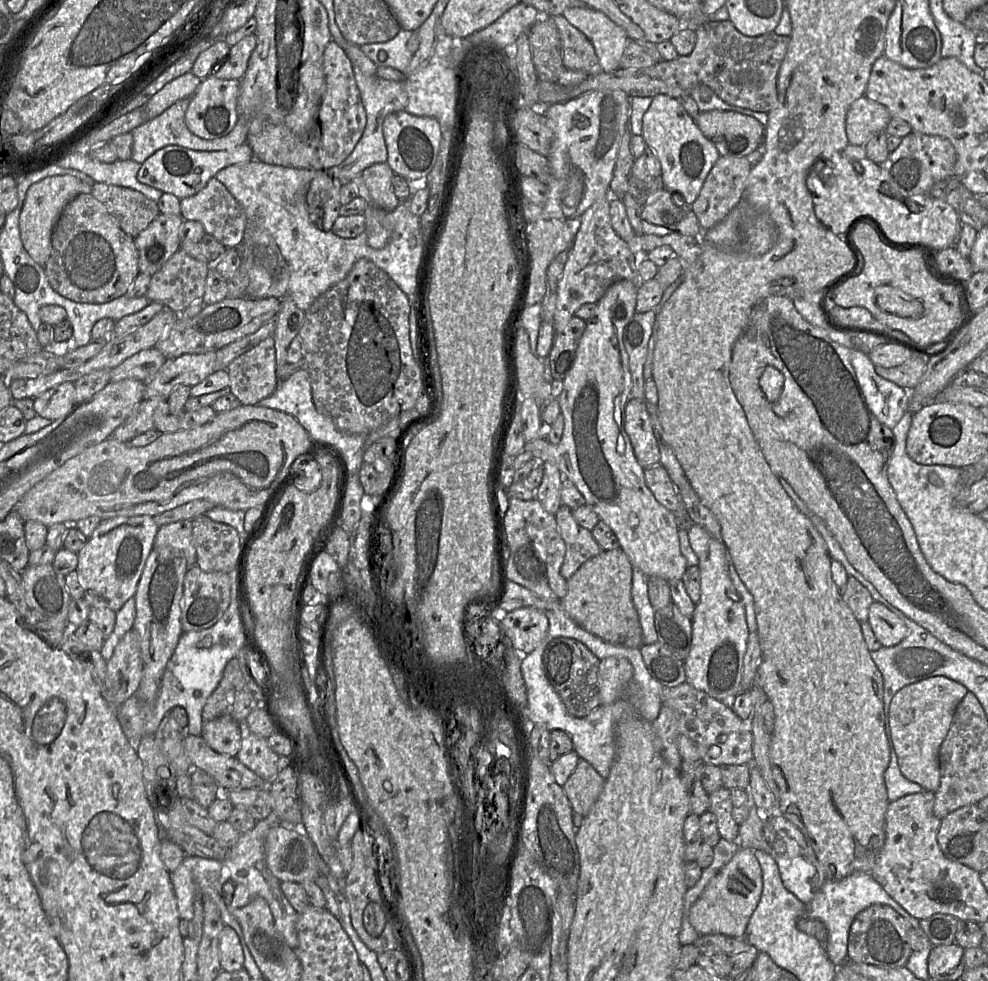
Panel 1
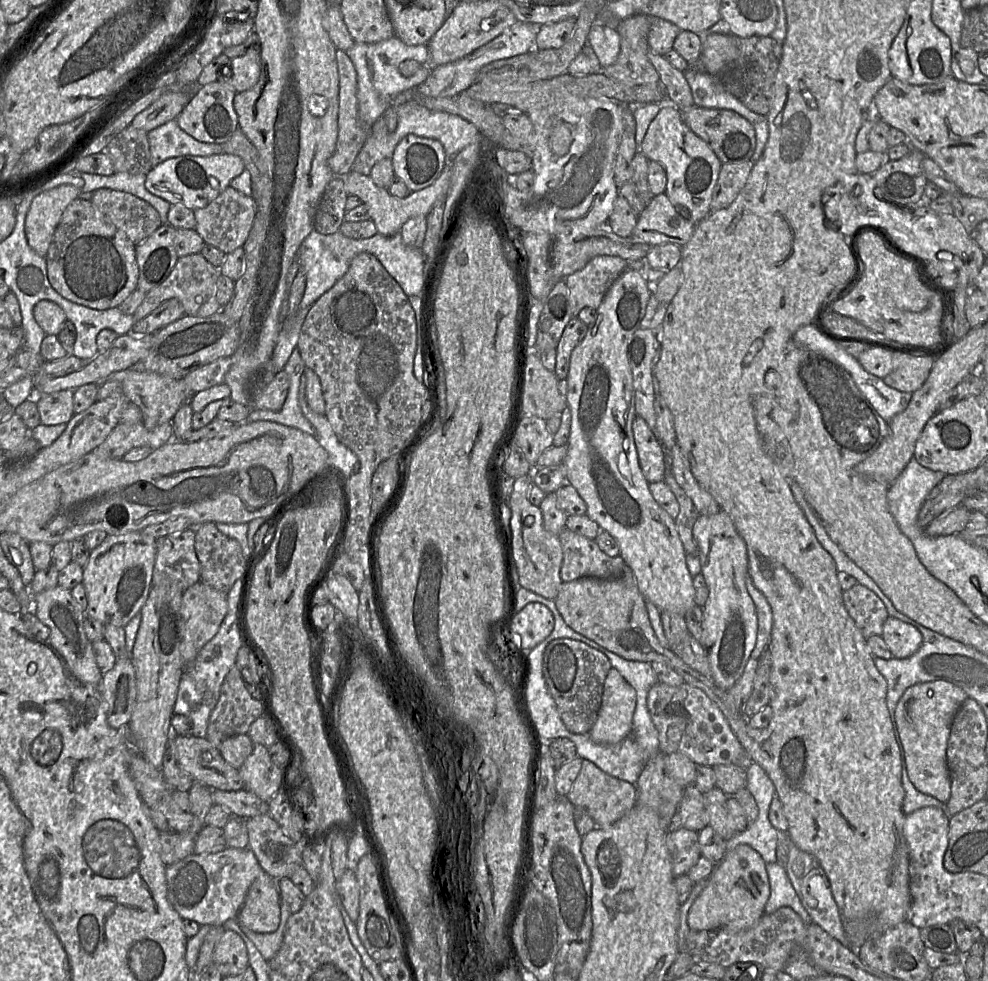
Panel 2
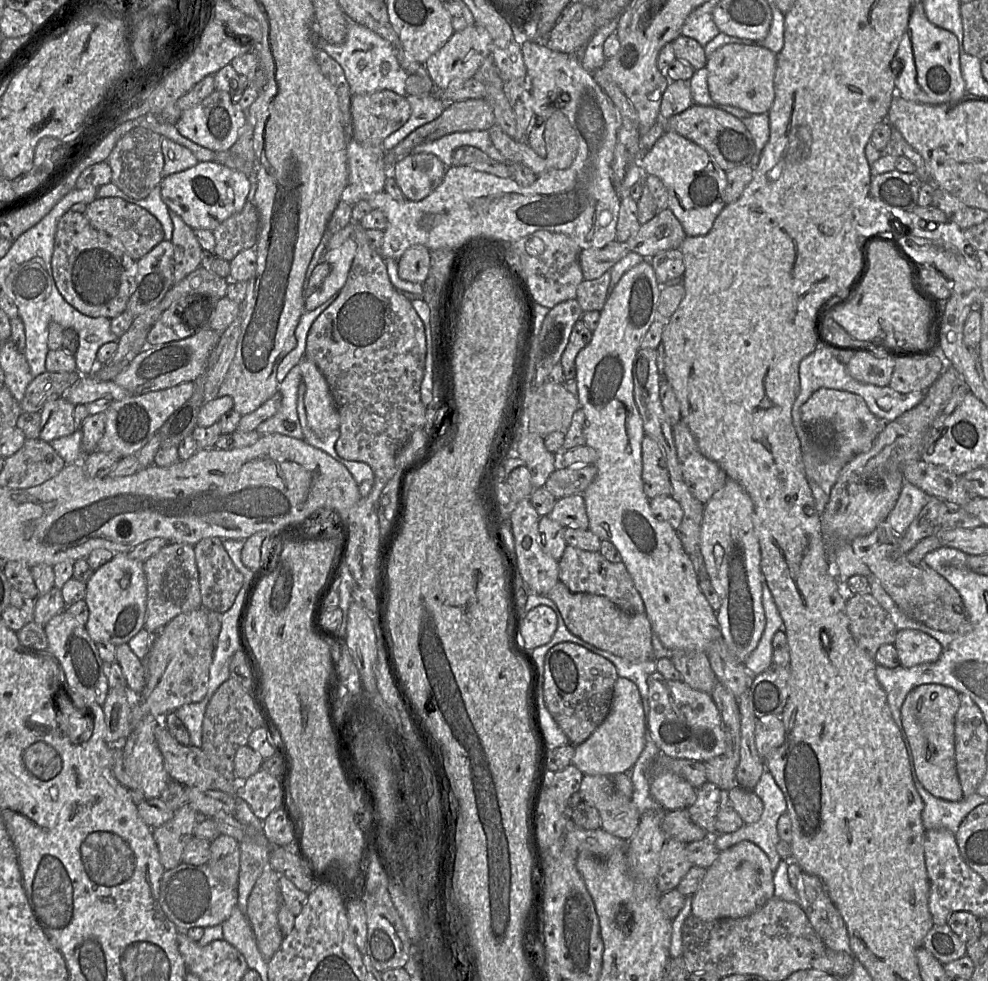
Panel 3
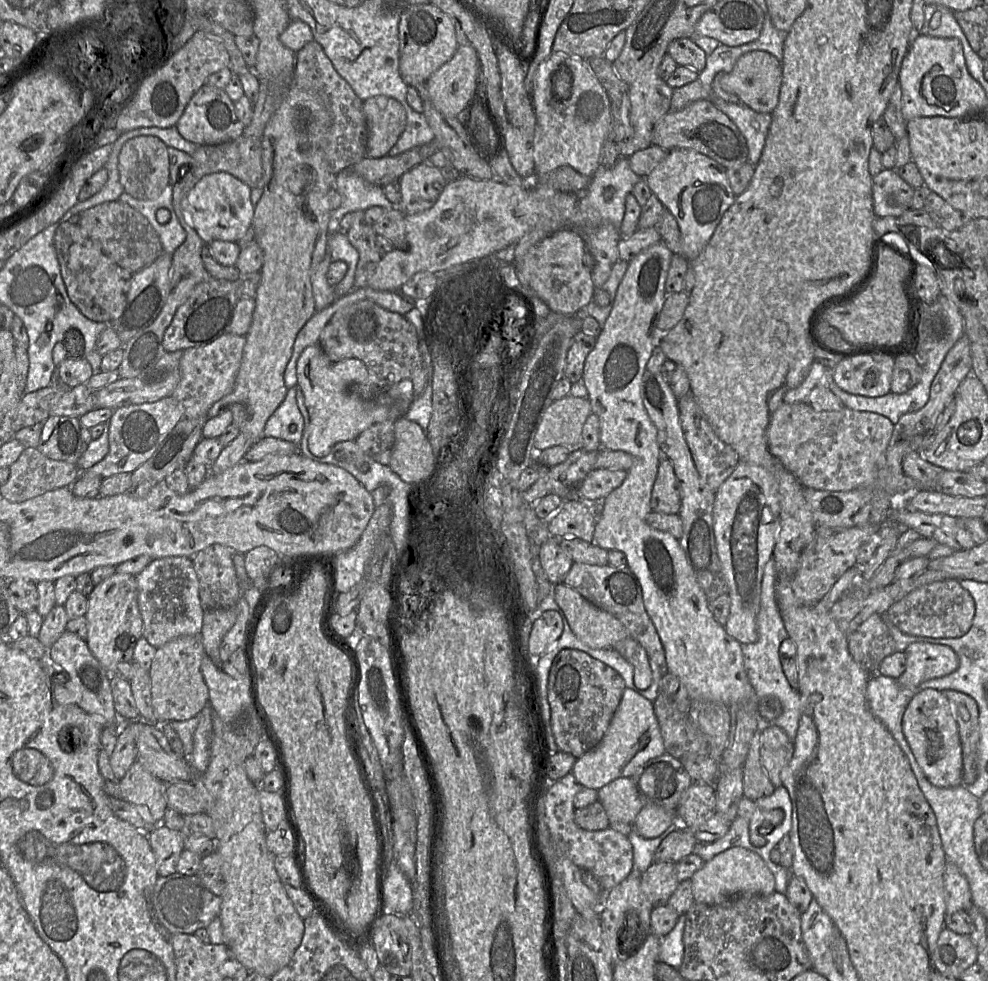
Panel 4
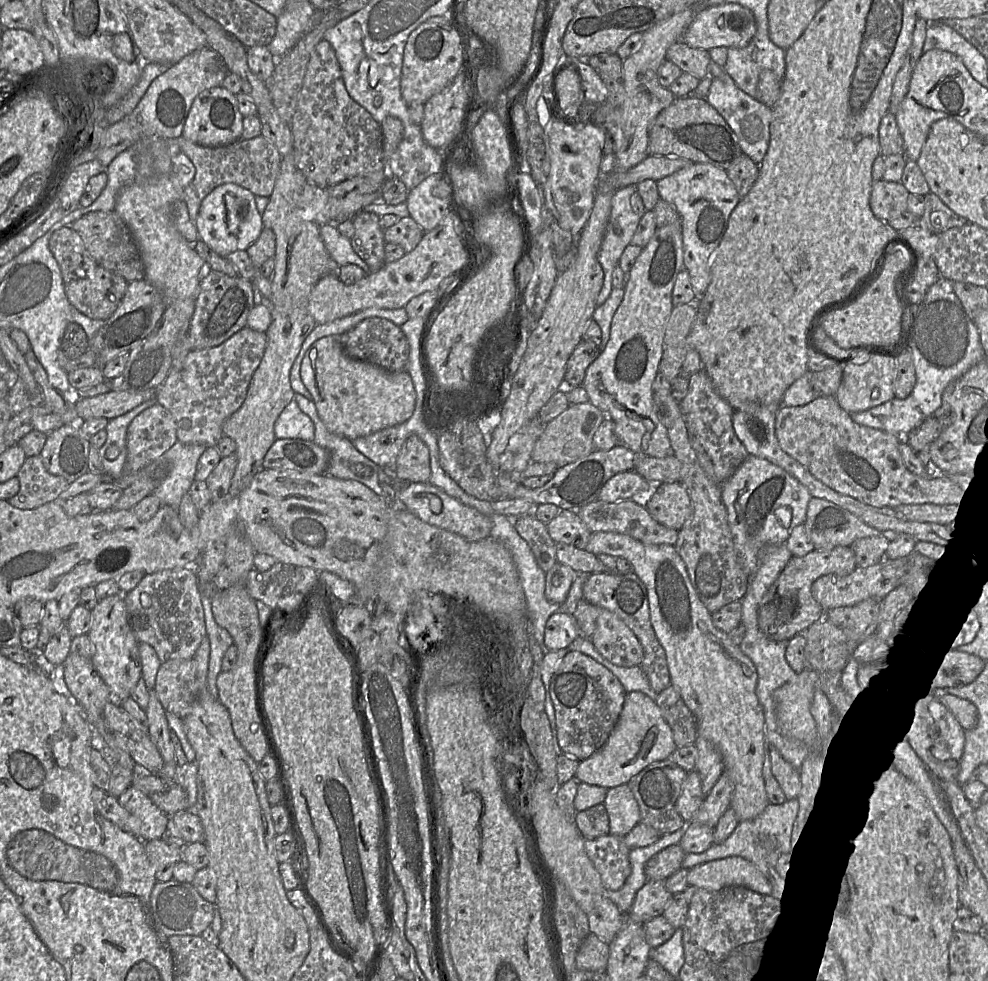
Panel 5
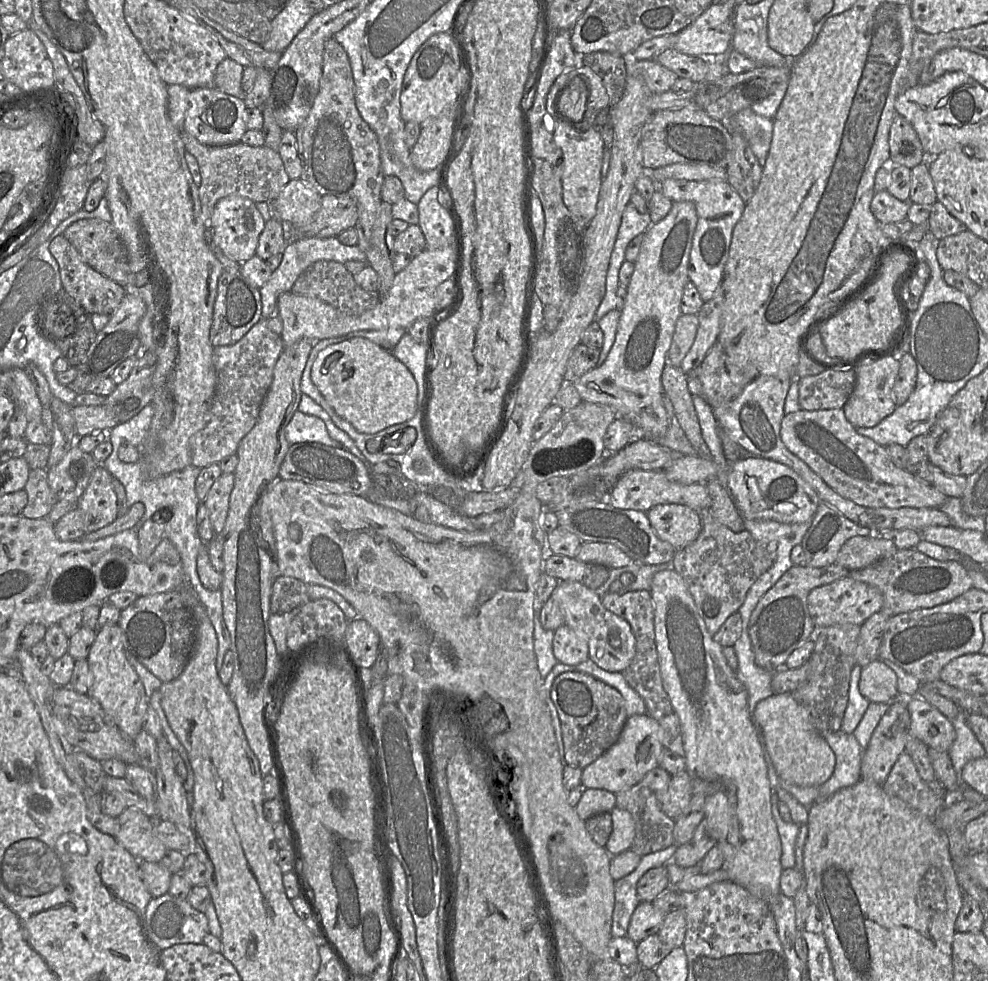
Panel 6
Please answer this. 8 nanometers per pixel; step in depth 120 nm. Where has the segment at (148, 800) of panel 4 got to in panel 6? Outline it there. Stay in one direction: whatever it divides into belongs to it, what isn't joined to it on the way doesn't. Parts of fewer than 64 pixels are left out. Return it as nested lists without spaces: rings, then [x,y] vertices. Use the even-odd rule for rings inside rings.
[[[126,807],[118,816],[116,840],[139,861],[158,863],[168,850],[154,834],[154,821],[135,807]]]

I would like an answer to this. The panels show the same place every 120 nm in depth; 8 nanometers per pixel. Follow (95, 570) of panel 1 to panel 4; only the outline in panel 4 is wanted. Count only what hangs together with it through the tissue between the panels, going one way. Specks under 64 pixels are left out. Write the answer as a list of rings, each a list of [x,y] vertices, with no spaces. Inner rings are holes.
[[[115,572],[95,585],[88,596],[87,644],[92,654],[109,674],[116,674],[120,662],[133,661],[134,648],[143,636],[143,621],[138,605],[136,576]]]

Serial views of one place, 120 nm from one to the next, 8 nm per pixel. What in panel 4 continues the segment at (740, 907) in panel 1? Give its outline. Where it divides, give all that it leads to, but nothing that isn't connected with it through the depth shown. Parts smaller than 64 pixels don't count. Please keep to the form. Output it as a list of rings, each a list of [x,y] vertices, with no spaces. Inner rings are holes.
[[[731,847],[694,873],[692,879],[694,901],[706,905],[717,905],[728,898],[742,894],[768,896],[775,892],[775,878],[763,859],[755,852],[743,847]]]

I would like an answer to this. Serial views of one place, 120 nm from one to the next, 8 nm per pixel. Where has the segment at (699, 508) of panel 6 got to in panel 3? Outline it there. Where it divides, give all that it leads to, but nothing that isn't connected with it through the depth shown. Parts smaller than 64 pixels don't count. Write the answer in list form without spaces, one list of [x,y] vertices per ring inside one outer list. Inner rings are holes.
[[[576,463],[566,468],[555,469],[546,481],[545,488],[556,499],[583,494],[597,475],[595,465]]]

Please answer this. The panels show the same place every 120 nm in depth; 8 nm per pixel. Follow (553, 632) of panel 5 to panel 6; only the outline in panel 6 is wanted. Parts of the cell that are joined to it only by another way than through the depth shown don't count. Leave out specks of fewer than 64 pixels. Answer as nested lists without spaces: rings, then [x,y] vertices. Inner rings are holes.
[[[566,624],[554,631],[553,652],[558,662],[570,666],[589,659],[588,643]]]

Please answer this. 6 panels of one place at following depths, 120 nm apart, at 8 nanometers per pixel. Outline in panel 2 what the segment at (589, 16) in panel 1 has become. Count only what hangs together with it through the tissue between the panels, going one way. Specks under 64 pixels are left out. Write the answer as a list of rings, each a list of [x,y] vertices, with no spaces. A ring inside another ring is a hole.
[[[594,23],[590,28],[587,44],[595,52],[602,68],[612,65],[620,53],[620,35],[605,23]]]

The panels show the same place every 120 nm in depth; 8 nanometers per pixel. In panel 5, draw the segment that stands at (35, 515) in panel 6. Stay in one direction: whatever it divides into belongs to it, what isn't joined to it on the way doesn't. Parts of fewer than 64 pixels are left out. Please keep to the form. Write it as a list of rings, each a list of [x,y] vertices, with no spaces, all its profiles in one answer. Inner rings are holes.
[[[40,455],[26,457],[17,473],[19,491],[7,500],[19,509],[34,509],[56,500],[69,482],[47,471]]]

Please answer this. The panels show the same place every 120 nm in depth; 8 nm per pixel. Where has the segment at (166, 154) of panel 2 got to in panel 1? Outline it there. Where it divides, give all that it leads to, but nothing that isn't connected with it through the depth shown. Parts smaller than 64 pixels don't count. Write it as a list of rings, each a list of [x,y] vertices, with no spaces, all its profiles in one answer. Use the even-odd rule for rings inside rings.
[[[190,98],[177,101],[160,115],[148,120],[144,124],[134,128],[131,131],[133,136],[131,159],[142,164],[157,150],[168,146],[178,145],[196,151],[228,151],[237,148],[247,142],[248,117],[239,115],[237,123],[233,130],[224,137],[213,140],[205,140],[194,135],[185,123],[185,115],[189,106]]]

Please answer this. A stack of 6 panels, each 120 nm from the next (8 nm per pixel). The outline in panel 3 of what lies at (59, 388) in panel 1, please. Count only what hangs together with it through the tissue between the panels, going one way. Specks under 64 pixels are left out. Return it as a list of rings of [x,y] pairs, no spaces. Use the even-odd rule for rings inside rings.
[[[64,396],[47,401],[41,413],[39,438],[50,443],[75,432],[74,407]]]

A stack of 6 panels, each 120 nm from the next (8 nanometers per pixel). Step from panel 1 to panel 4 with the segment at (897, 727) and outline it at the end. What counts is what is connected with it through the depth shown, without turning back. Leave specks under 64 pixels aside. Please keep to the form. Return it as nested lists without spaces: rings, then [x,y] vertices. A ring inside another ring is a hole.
[[[926,688],[915,694],[904,712],[902,728],[917,763],[934,786],[948,788],[962,785],[959,728],[954,708],[944,691]]]

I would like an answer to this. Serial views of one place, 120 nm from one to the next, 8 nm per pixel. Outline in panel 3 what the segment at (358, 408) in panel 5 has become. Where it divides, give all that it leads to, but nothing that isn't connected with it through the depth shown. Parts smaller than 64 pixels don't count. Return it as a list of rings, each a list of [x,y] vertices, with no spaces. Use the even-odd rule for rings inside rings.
[[[305,356],[299,366],[306,385],[304,404],[308,424],[319,438],[325,438],[332,431],[339,430],[340,416],[336,404],[319,368]]]

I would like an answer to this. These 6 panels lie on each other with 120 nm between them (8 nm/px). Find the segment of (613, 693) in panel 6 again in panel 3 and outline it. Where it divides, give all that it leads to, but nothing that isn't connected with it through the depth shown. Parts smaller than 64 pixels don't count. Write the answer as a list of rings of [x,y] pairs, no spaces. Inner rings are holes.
[[[561,642],[544,660],[543,694],[547,709],[573,746],[583,743],[607,717],[618,679],[615,666],[581,645]]]

